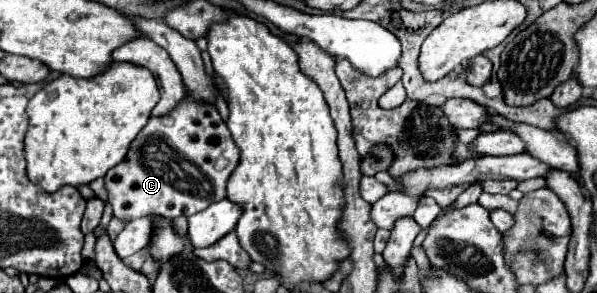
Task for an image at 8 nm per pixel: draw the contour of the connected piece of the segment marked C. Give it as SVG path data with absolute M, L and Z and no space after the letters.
M191 97L183 99L183 105L169 113L167 117L151 117L139 137L131 143L131 149L115 169L111 169L105 177L105 187L109 191L109 203L117 219L131 221L147 215L161 215L167 219L175 219L179 215L189 217L193 213L203 211L215 201L225 199L225 185L235 167L239 165L239 147L235 145L227 125L219 117L217 109L211 105L195 105Z

